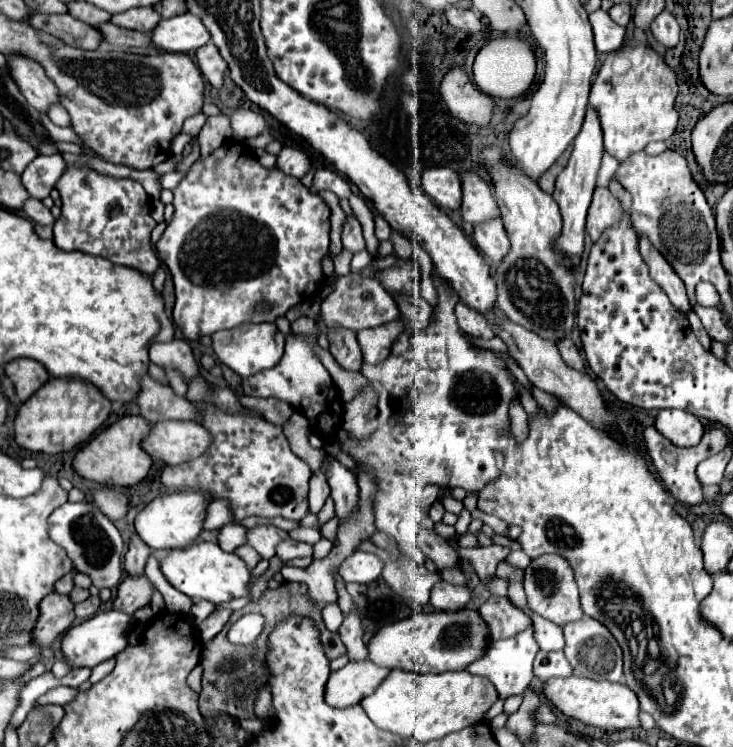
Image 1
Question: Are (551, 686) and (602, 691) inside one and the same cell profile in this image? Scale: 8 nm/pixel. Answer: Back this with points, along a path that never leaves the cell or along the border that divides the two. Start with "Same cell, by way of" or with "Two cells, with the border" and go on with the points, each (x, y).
Same cell, by way of (563, 699), (589, 696)

